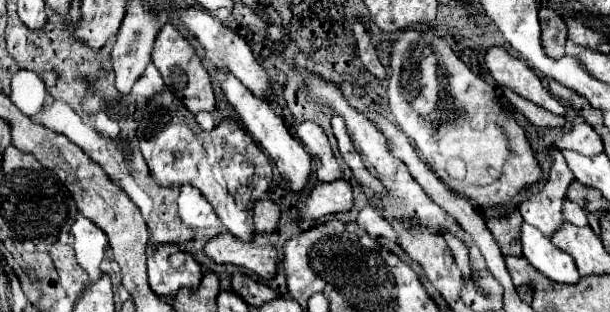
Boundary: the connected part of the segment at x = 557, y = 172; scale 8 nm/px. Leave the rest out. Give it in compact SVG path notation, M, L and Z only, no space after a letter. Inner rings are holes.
M549 147L549 159L551 159L551 165L549 165L551 169L549 169L547 183L519 205L519 213L523 221L529 225L535 225L547 237L551 237L557 225L563 223L561 205L563 205L567 187L573 181L573 173L569 171L557 147Z

